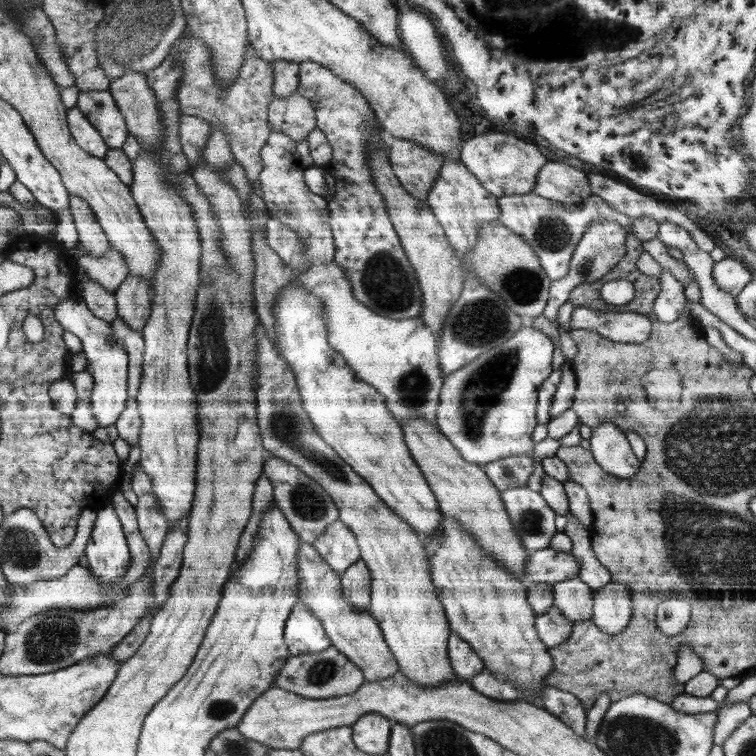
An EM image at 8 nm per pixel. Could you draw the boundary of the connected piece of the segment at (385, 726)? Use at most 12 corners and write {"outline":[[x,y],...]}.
{"outline":[[364,714],[351,727],[366,754],[385,755],[392,722]]}

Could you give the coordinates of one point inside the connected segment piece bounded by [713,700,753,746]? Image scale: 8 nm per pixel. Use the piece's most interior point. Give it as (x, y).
(731, 717)

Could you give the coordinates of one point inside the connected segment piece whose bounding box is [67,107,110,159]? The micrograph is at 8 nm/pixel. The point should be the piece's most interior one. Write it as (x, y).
(86, 136)

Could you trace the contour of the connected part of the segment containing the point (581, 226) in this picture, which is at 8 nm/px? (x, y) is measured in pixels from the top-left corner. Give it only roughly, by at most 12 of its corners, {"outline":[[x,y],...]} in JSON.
{"outline":[[534,192],[498,197],[506,228],[532,248],[551,281],[586,227],[632,219],[596,195],[579,207]]}

